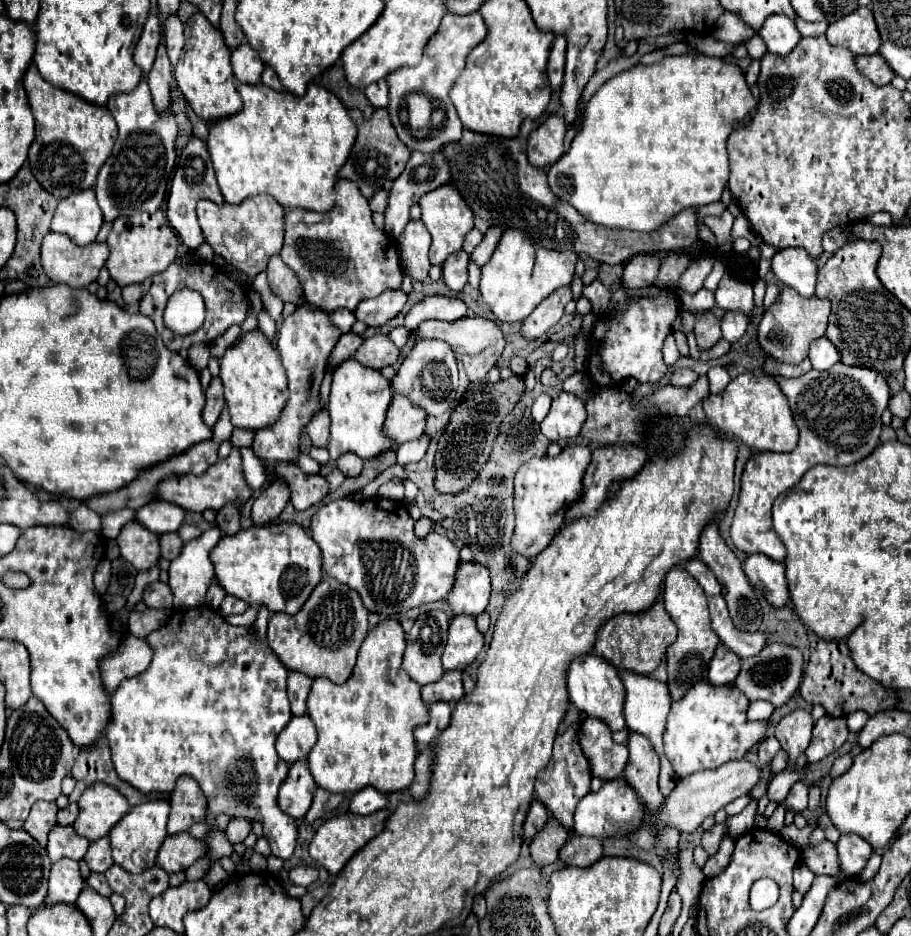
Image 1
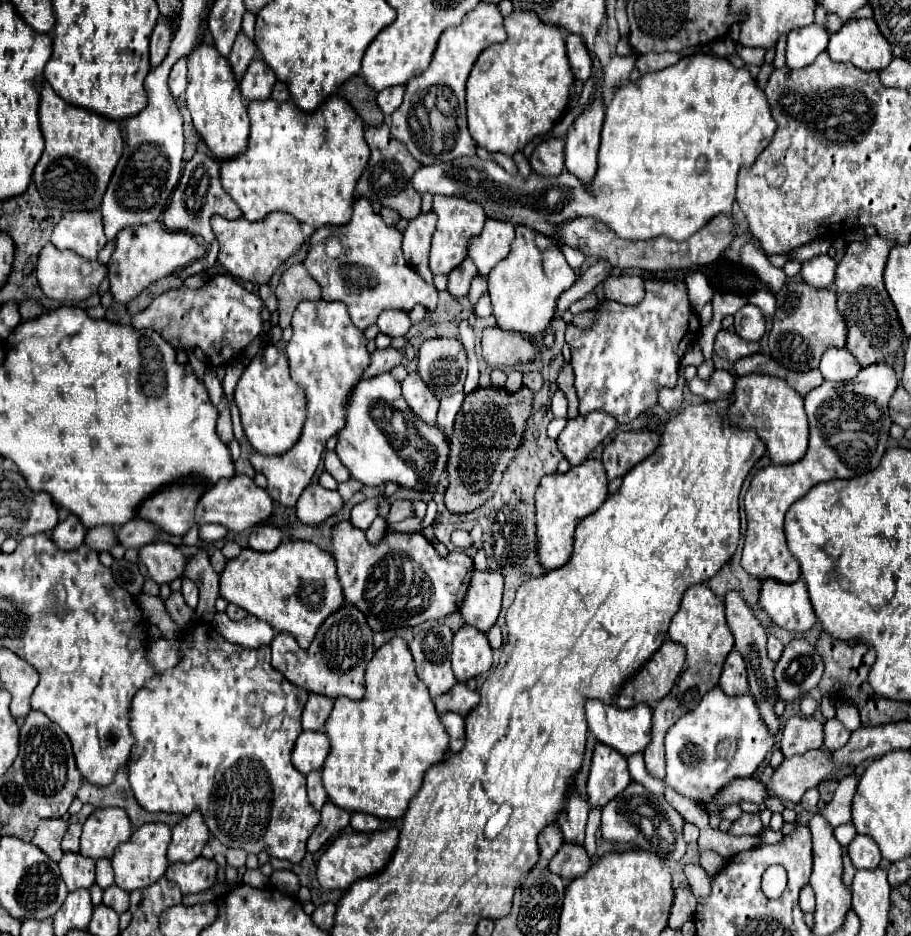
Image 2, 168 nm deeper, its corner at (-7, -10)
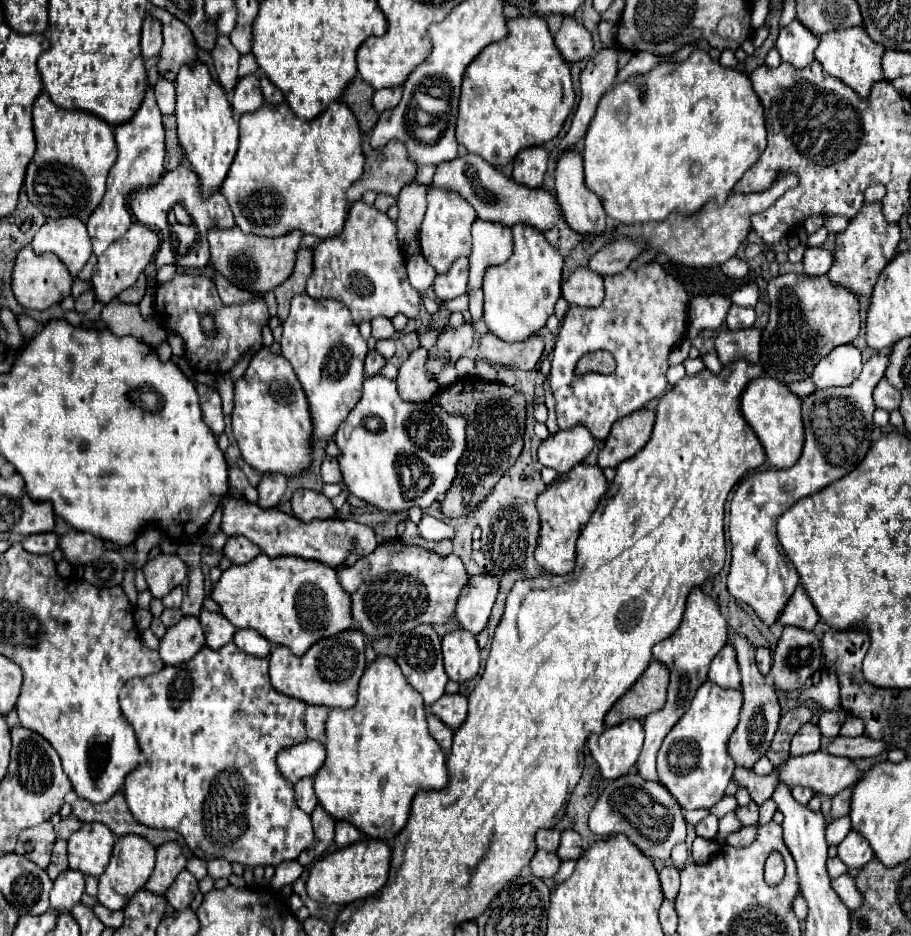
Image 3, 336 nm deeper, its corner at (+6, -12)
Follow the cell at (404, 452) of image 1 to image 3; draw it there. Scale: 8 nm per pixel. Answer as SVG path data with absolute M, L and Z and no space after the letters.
M242 498L224 500L222 514L222 530L226 536L246 536L268 556L298 556L304 560L316 560L326 566L338 568L344 564L348 554L356 552L358 556L368 556L378 546L374 530L370 526L352 522L352 520L318 520L318 522L302 522L296 516L284 514L276 508L262 510L256 504L248 504Z

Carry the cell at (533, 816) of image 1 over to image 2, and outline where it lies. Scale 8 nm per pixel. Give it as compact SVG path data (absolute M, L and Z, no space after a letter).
M557 824L545 826L539 834L539 862L537 866L547 866L549 860L555 856L555 852L561 848L563 844L563 834L559 830Z

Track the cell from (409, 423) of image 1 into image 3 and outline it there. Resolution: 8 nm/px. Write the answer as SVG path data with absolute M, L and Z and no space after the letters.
M416 348L410 358L398 370L398 390L404 400L410 402L428 402L436 392L438 384L430 372L426 372L428 350Z

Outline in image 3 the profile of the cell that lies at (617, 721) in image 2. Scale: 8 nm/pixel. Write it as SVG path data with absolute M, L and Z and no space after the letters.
M626 720L614 728L606 728L600 736L596 734L590 736L588 750L600 768L600 776L604 780L614 780L628 774L630 768L636 764L636 758L642 748L642 740L644 740L644 726L638 720Z

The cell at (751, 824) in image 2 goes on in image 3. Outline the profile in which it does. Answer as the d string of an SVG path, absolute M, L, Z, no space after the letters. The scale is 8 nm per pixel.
M750 802L744 808L738 808L736 814L744 826L756 826L758 824L758 804L756 802Z

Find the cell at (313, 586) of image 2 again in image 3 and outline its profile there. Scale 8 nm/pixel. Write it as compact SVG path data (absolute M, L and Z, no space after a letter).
M260 554L258 558L242 566L230 566L222 572L222 578L214 586L212 600L218 602L222 614L236 628L252 628L264 638L268 638L272 644L290 648L296 656L302 656L302 652L306 652L310 644L316 644L326 636L336 636L338 632L354 630L354 620L350 616L350 594L338 582L336 570L314 560L302 560L296 556L270 558L266 554Z

